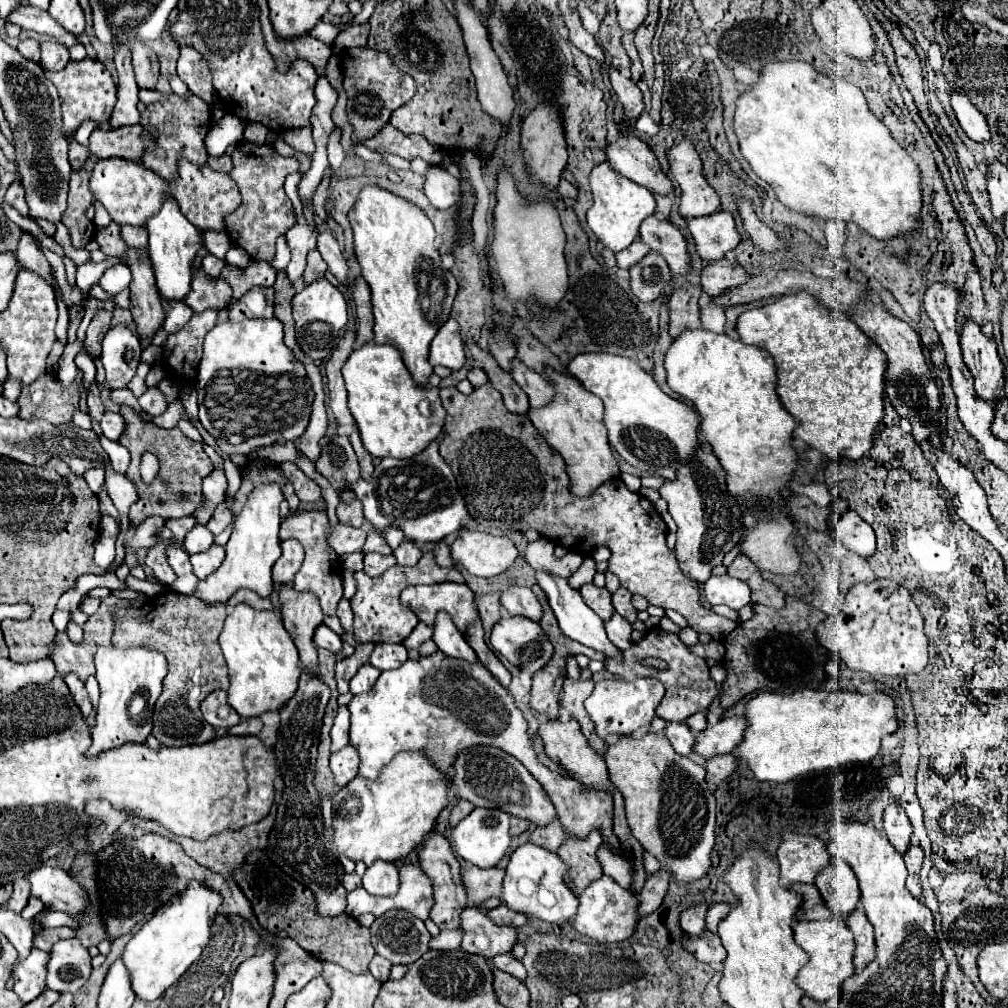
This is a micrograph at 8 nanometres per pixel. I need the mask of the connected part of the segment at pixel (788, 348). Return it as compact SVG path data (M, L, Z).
M790 294L782 296L772 304L762 308L746 310L738 318L736 326L742 342L760 346L772 354L778 368L776 392L784 408L794 416L798 426L794 428L794 438L804 440L810 448L820 450L830 460L840 458L860 460L872 448L872 432L884 416L884 374L886 356L880 348L846 316L844 312L834 312L818 304L810 294Z

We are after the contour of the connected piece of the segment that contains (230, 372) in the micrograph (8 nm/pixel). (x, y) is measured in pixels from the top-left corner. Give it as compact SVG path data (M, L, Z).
M252 318L238 324L224 322L214 326L204 338L204 356L198 366L198 406L200 422L208 434L216 438L216 444L226 454L248 454L258 446L274 444L274 436L280 440L298 440L308 426L314 392L306 376L304 364L284 344L282 324L276 318Z

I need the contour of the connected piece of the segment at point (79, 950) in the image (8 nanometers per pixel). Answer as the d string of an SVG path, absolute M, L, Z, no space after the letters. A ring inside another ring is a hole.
M60 940L50 950L46 988L56 992L76 992L90 976L90 954L76 940Z

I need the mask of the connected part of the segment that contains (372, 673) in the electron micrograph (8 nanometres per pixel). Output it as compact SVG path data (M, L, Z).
M364 664L356 676L350 680L350 692L352 694L364 694L364 692L370 692L370 688L374 688L376 680L380 676L380 670L374 668L372 664Z

